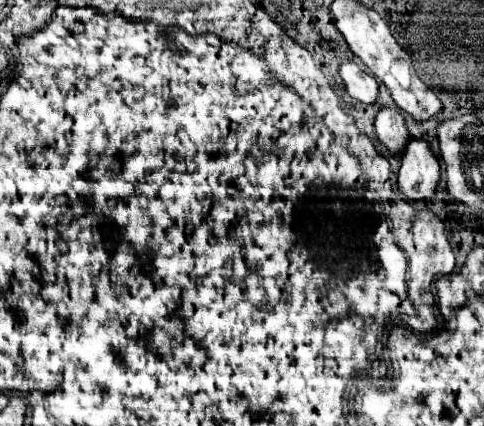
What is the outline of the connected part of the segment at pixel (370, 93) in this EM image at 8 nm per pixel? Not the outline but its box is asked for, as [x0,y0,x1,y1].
[340,59,378,105]

